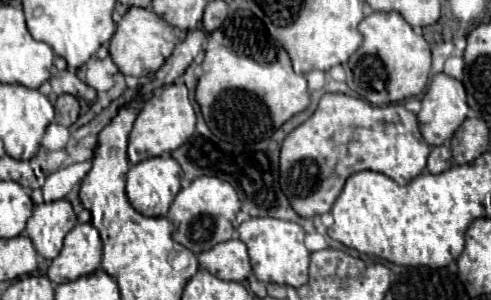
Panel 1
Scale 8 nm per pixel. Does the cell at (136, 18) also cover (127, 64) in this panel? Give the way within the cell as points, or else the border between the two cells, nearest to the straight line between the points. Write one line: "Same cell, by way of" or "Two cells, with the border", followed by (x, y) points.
Same cell, by way of (135, 52)

